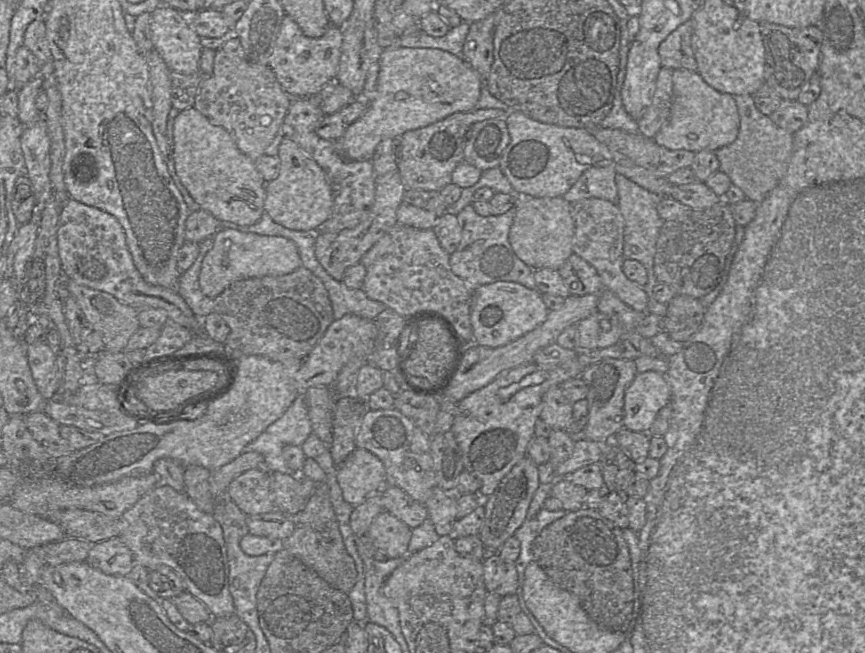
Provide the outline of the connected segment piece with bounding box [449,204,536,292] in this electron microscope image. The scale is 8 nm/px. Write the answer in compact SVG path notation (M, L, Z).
M472 204L465 206L456 216L461 227L461 241L449 265L452 272L461 278L473 292L481 285L498 281L519 283L529 289L536 289L534 270L520 260L509 242L509 232L516 214L516 207L498 216L478 215Z

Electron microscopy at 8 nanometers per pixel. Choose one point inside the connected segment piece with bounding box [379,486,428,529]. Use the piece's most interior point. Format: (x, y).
(394, 500)

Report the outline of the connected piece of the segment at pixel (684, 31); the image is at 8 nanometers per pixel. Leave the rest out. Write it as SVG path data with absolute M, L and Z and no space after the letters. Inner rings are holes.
M693 20L681 24L660 44L658 53L661 65L669 69L698 71L692 48Z

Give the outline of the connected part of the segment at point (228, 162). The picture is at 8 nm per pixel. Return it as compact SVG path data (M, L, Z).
M193 107L182 110L174 121L171 151L177 176L202 210L220 221L239 225L252 225L260 219L266 182L254 161L238 149L226 129L213 124Z

